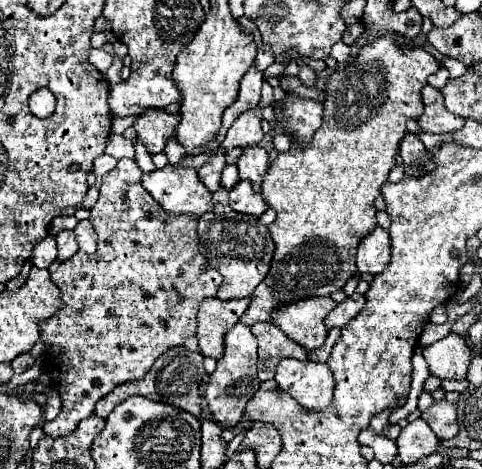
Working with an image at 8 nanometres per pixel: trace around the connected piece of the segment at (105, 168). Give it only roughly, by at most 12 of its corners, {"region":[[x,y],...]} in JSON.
{"region":[[102,154],[94,160],[92,172],[96,176],[108,174],[116,158]]}

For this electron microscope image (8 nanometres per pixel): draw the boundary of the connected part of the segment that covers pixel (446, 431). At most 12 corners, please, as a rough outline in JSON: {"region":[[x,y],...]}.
{"region":[[434,402],[422,412],[438,440],[458,434],[456,404]]}

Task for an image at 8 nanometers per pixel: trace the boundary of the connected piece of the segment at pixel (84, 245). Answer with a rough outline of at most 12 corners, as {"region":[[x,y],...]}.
{"region":[[80,220],[74,228],[80,250],[96,250],[96,232],[90,220]]}

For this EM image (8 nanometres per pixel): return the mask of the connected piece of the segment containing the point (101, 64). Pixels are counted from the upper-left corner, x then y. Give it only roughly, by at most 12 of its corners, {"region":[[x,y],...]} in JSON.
{"region":[[92,48],[90,64],[106,72],[112,64],[108,52]]}

